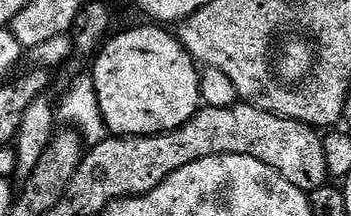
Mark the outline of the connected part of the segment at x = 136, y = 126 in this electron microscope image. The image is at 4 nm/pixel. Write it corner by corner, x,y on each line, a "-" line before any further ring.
148,23
149,25
141,25
138,29
129,29
126,33
121,33
118,37
110,36
109,42
100,46
99,52
96,54
97,62
93,65
91,76
95,83
95,91
99,99
99,107
101,114
105,120
105,128
110,134
120,135
123,137
153,137
156,133
170,133
172,129
178,129
180,125
185,125
196,115
199,106
202,104
201,100
201,73
199,72
198,62
193,60
192,55
186,51
185,46
181,44
176,36
173,37
168,33
168,28
162,27
157,23

